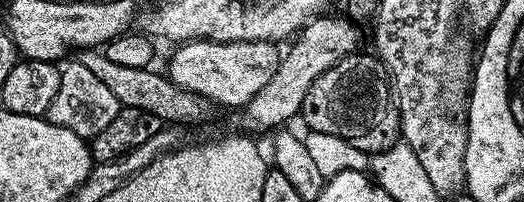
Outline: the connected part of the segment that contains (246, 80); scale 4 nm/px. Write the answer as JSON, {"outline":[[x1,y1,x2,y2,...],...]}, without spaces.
{"outline":[[192,40,183,43,170,60,170,81,192,94,205,96,211,104,241,109,272,78,278,69,280,52,271,42,212,42]]}

